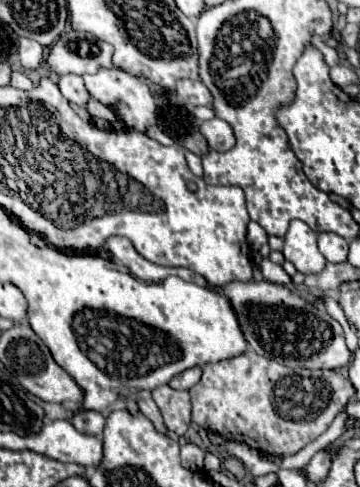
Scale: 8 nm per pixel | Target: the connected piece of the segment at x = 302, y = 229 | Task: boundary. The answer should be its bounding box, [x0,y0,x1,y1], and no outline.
[283,220,325,274]

